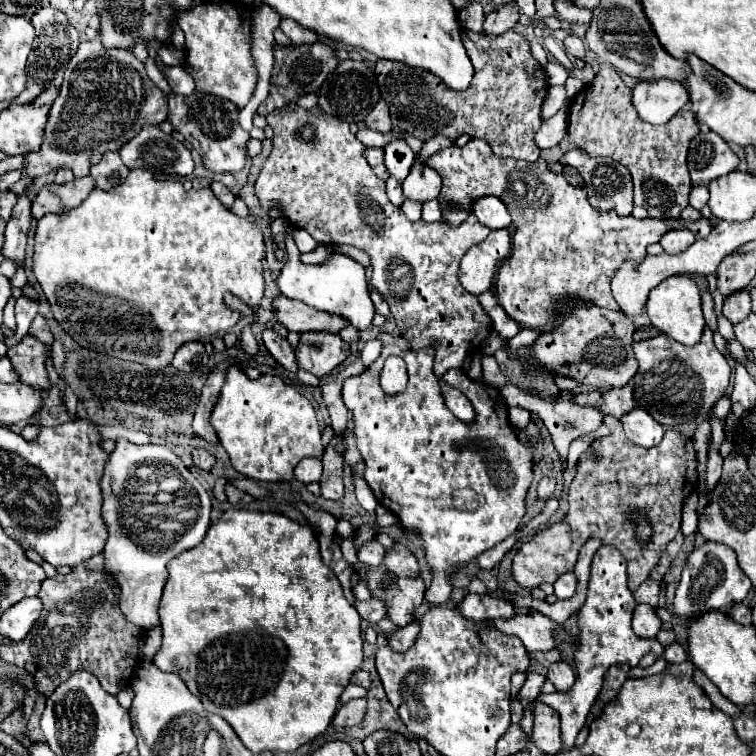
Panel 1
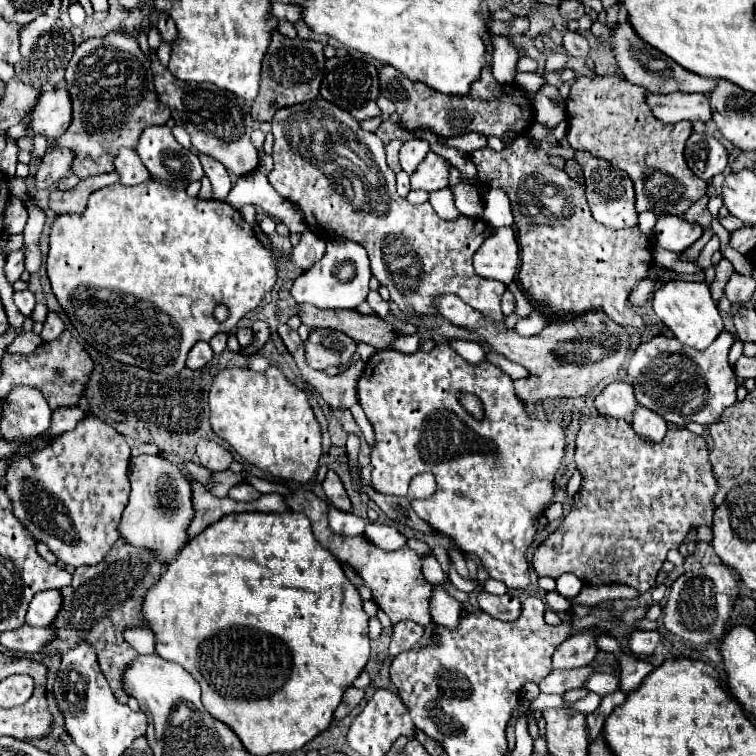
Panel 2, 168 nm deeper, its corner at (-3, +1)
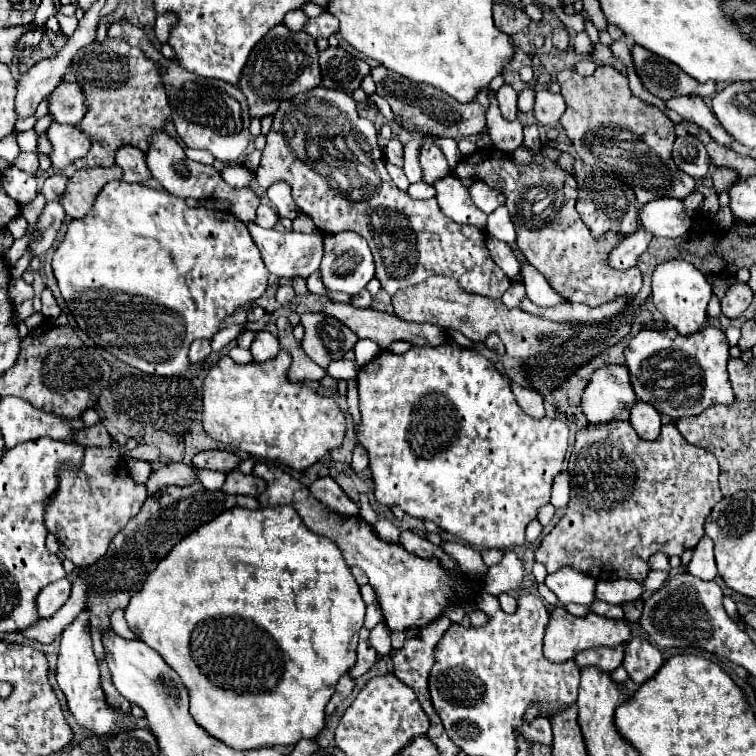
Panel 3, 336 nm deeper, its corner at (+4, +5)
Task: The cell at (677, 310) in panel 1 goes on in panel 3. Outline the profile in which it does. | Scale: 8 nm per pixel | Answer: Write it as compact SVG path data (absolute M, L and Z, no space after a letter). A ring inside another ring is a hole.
M669 260L665 264L659 264L657 270L653 272L653 294L651 294L653 304L663 314L665 322L669 322L683 336L695 334L703 328L711 296L713 292L711 284L707 282L707 276L685 260Z

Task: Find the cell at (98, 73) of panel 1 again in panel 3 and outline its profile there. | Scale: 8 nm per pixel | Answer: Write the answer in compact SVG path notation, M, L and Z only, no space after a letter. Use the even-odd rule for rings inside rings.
M107 38L105 42L93 42L73 58L71 70L77 74L77 84L83 86L87 96L87 114L77 126L91 138L91 150L85 158L75 162L77 168L111 166L121 146L135 146L147 150L151 136L163 132L171 120L171 108L163 86L161 66L151 62L143 50L131 48L121 38Z

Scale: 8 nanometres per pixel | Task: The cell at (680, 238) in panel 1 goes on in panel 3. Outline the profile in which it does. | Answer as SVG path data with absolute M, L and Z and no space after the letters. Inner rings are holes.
M657 198L655 202L641 206L639 222L643 230L657 238L681 238L689 232L693 218L687 214L683 200Z

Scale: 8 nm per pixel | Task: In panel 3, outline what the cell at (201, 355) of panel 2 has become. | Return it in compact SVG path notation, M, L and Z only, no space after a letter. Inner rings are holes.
M195 340L189 350L189 360L199 362L211 354L211 340Z

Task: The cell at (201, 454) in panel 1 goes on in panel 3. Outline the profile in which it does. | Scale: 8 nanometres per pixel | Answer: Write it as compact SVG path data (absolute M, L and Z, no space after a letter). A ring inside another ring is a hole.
M209 450L209 452L199 452L193 458L193 466L197 468L209 468L209 470L221 470L225 474L233 472L239 466L241 458L227 452L227 450Z

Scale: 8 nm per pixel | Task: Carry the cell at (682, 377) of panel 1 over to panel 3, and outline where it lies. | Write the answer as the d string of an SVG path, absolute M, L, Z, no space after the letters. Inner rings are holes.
M707 326L699 334L679 336L675 328L641 330L625 348L625 366L631 372L635 394L671 418L697 416L711 404L733 404L735 394L727 374L729 344L725 332Z

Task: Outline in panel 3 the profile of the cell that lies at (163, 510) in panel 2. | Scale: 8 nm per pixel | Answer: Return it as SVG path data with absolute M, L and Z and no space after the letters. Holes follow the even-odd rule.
M129 460L129 462L127 462L127 468L129 468L131 478L133 478L135 482L141 482L141 484L145 484L147 478L149 478L149 474L151 474L149 462L143 462L143 460Z

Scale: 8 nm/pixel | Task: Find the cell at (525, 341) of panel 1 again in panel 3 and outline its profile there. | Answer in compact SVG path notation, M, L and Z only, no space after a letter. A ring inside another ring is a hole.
M529 262L521 266L521 278L525 282L527 296L533 304L537 304L537 306L555 306L555 304L565 302L559 294L555 294L555 290L549 288L543 274L539 274L539 270L533 268Z

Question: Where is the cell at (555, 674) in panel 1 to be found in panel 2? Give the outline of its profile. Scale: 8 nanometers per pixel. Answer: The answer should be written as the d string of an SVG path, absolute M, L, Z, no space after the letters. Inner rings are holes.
M584 630L582 634L576 634L572 638L566 638L552 656L554 668L582 668L590 664L598 652L594 636L596 630Z

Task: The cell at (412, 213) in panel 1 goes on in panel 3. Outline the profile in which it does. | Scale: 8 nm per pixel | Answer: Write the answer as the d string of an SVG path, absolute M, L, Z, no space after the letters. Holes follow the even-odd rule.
M417 182L417 184L411 184L409 186L409 196L411 198L433 198L435 196L435 188L433 184L427 184L427 182Z

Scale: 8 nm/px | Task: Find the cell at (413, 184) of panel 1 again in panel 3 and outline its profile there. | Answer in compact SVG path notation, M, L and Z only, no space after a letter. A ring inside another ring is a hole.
M431 136L423 138L421 150L419 150L419 160L421 160L421 168L425 174L425 182L433 184L437 178L443 178L449 174L449 164L445 160L445 154L441 152L441 148L433 142Z

